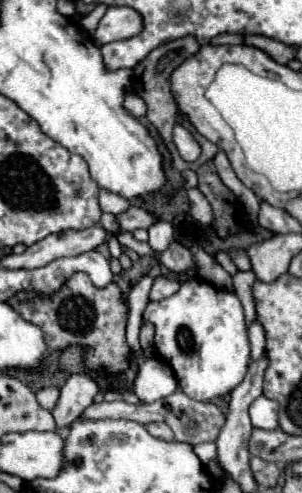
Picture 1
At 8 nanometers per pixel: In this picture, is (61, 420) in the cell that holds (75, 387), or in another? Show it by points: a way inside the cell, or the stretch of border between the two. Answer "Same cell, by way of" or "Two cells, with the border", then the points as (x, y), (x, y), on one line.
Same cell, by way of (61, 419)

